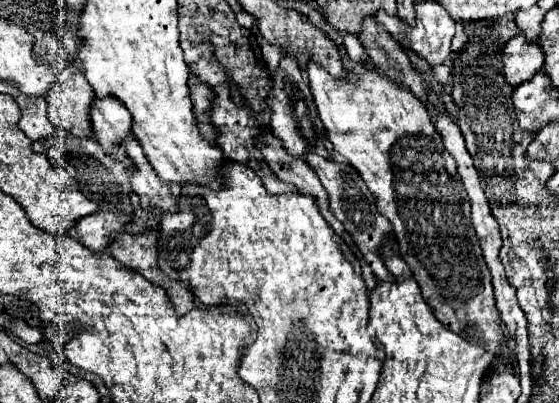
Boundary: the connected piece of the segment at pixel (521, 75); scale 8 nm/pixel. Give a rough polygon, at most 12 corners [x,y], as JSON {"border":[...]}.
{"border":[[523,33],[503,47],[501,73],[511,87],[541,71],[537,41]]}

